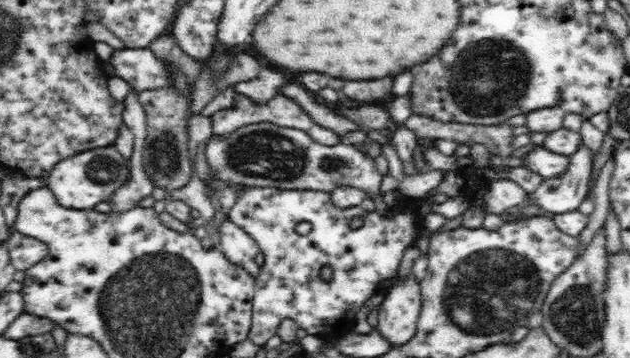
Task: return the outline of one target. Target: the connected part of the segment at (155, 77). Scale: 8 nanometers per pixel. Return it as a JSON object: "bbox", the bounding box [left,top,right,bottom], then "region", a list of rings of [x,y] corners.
{"bbox":[110,48,174,92],"region":[[[148,48],[115,50],[110,58],[116,76],[133,90],[143,92],[174,85],[171,72]]]}

